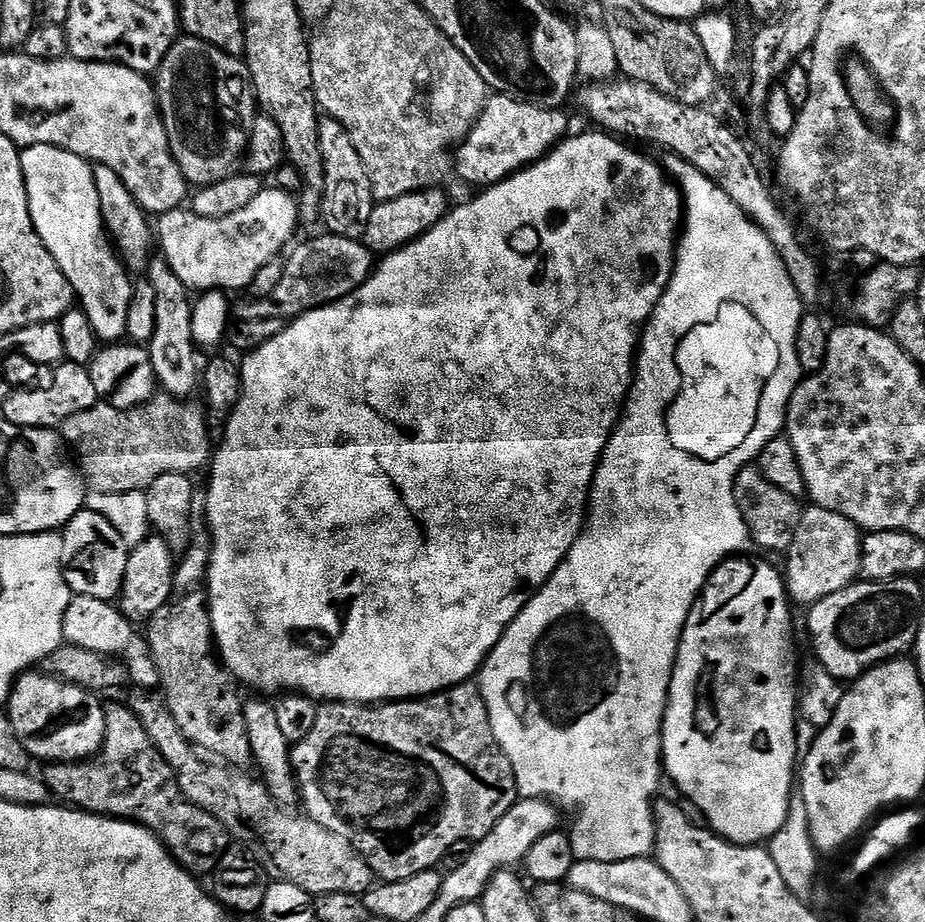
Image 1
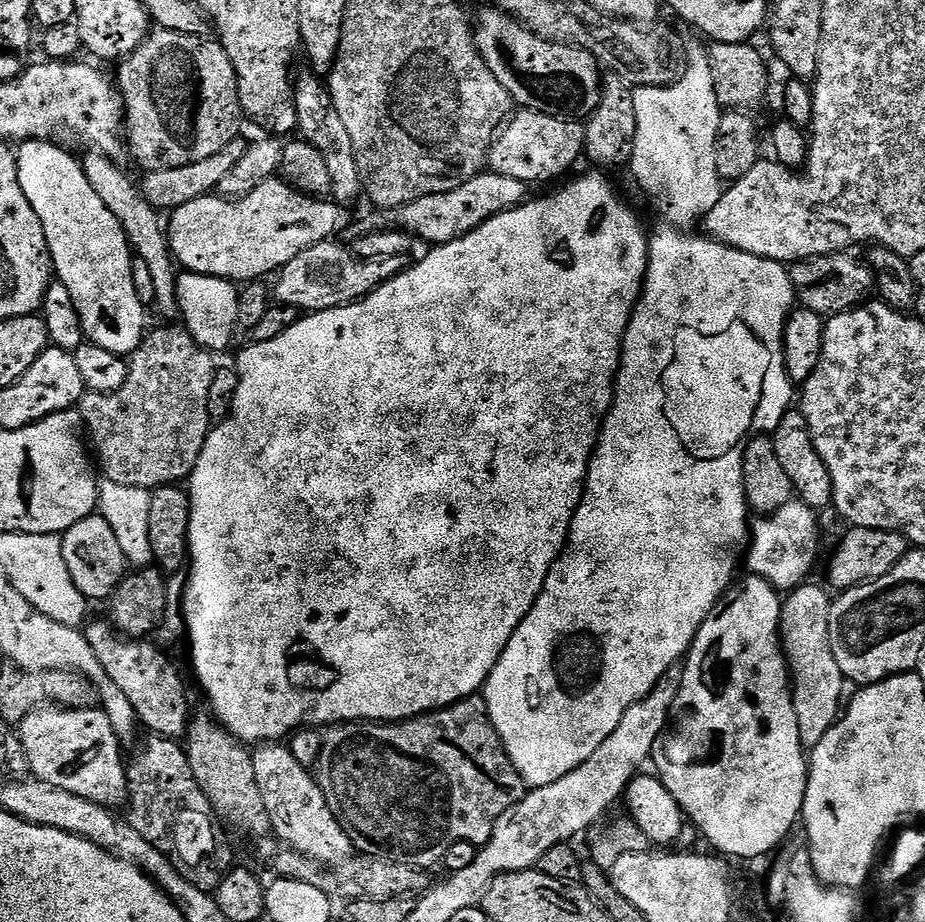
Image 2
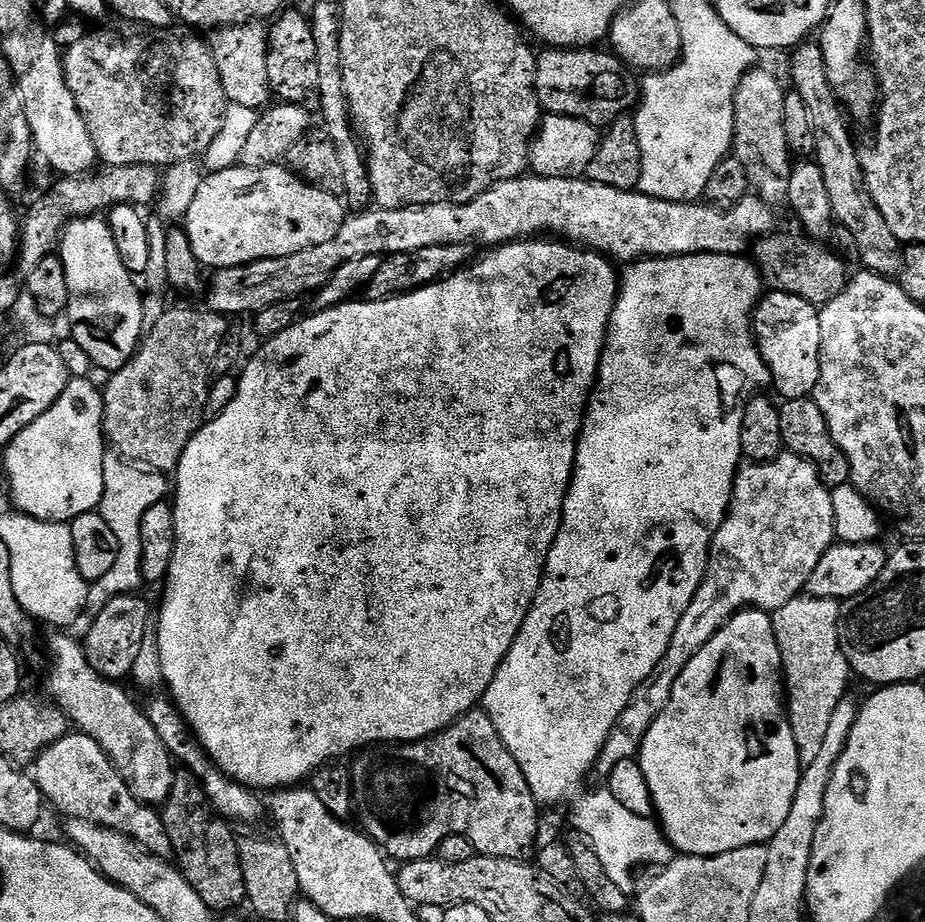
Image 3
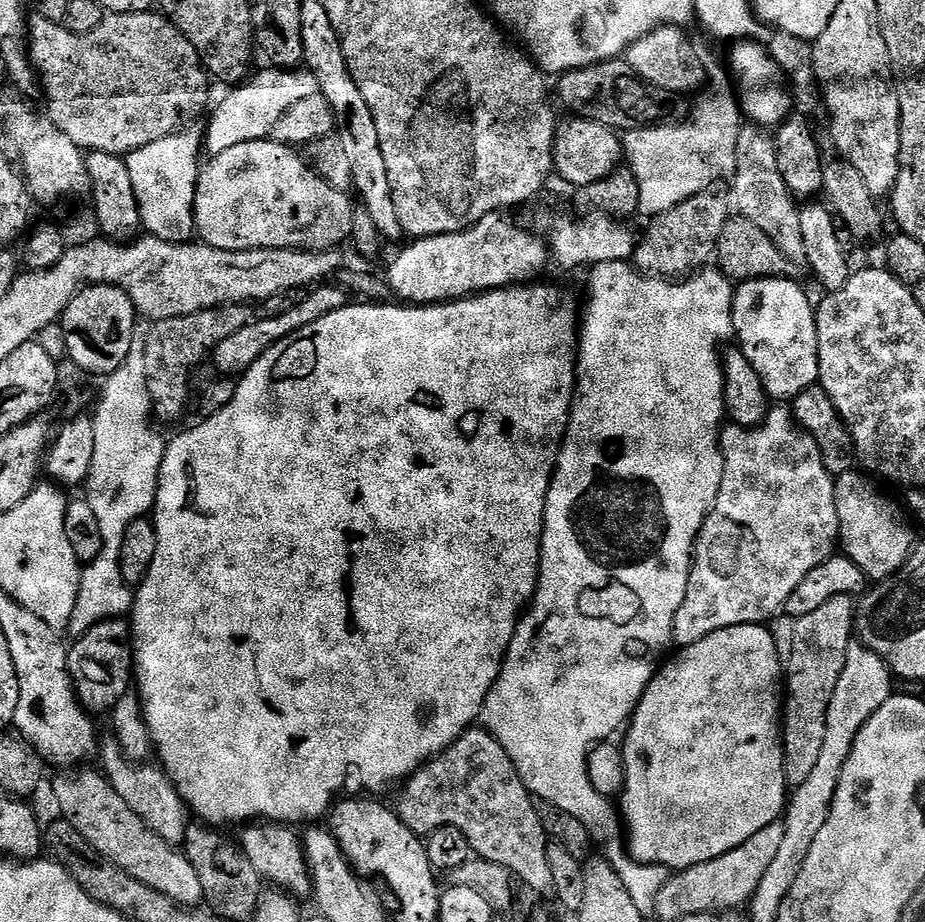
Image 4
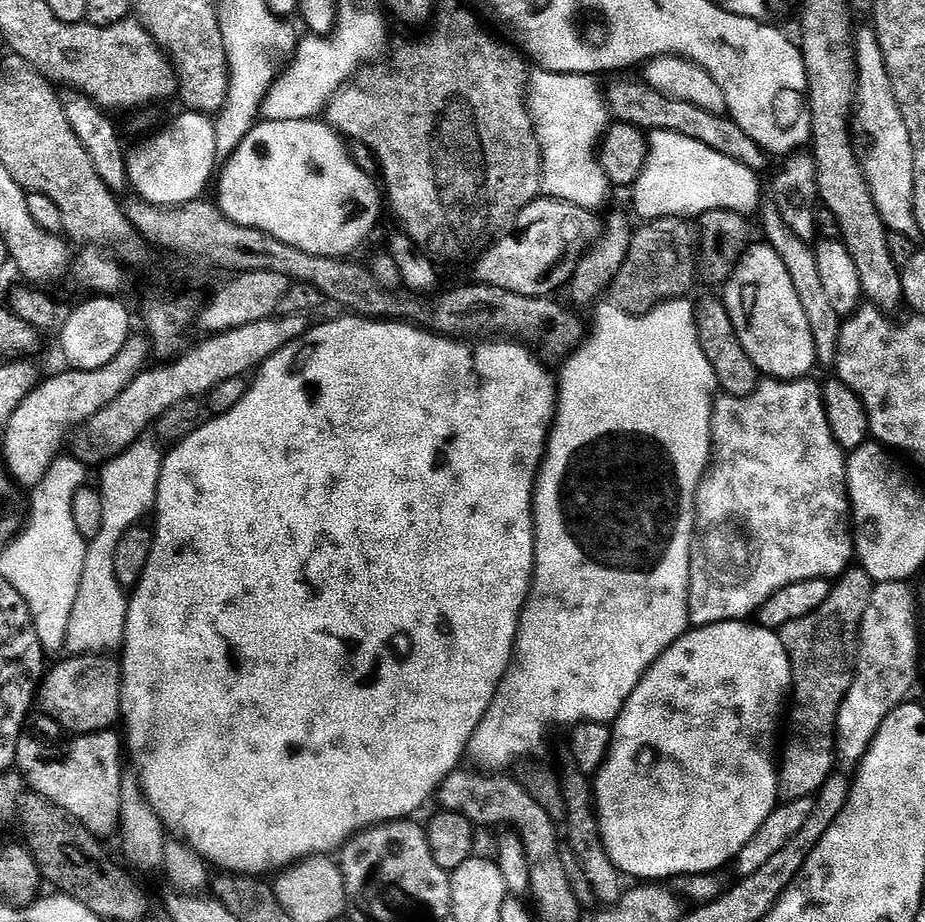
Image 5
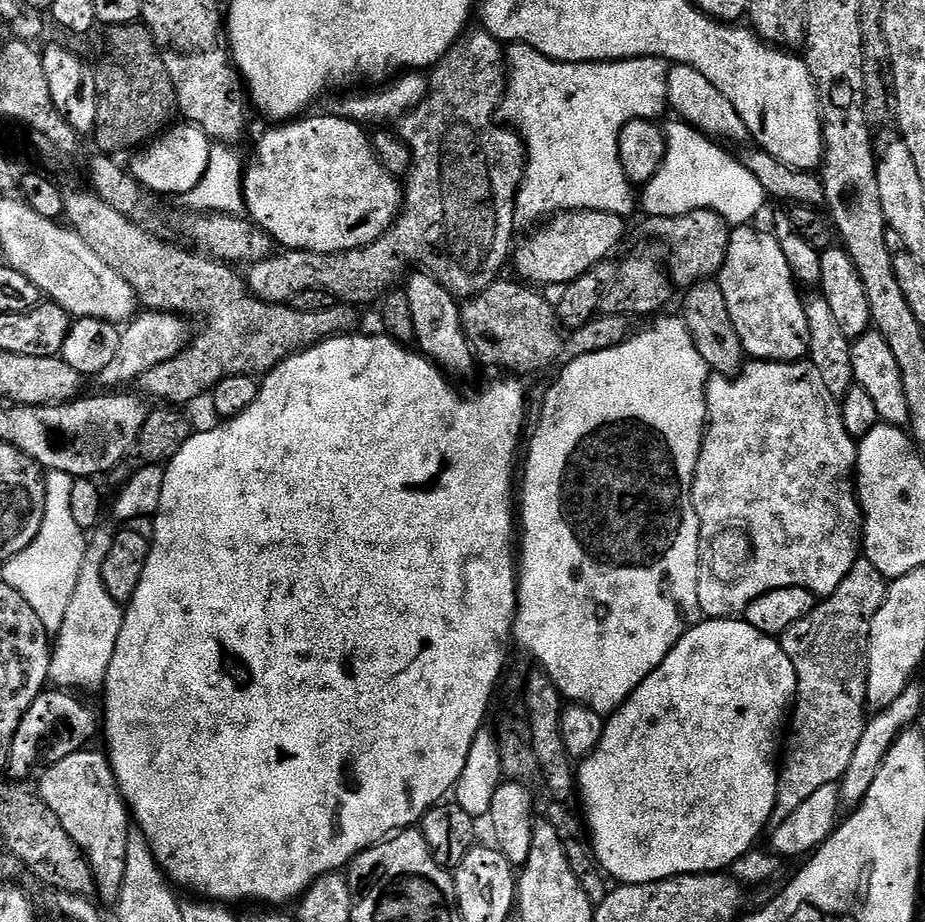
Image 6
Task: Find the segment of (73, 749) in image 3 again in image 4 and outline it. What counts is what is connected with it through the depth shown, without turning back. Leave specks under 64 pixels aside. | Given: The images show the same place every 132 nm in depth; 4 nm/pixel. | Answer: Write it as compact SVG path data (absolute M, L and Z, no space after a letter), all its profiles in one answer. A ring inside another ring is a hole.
M84 766L76 771L64 770L52 784L52 792L56 795L56 804L60 807L59 815L98 854L102 854L114 866L118 866L130 878L150 886L150 890L158 890L158 894L166 894L176 904L185 906L196 906L204 899L202 894L202 882L198 879L198 873L194 866L190 866L188 857L184 855L179 847L168 844L130 806L126 806L126 801L114 790L114 786L109 782L103 771L92 769L92 766Z

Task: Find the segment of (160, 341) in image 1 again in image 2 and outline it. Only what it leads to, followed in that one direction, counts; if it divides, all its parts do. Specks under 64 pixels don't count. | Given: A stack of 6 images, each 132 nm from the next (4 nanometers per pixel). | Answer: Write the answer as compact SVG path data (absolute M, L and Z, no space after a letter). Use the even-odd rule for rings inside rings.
M88 154L88 157L83 157L82 163L90 186L94 186L98 198L102 198L102 202L106 202L106 210L110 210L110 214L114 214L114 218L118 218L118 222L122 222L133 253L139 260L146 262L146 267L150 270L151 281L154 284L155 309L158 308L166 318L177 319L179 317L176 286L178 270L171 253L167 231L163 222L162 224L160 222L161 213L154 206L150 206L150 202L146 202L146 198L140 193L137 181L135 179L132 181L122 169L115 165L117 163L111 157Z

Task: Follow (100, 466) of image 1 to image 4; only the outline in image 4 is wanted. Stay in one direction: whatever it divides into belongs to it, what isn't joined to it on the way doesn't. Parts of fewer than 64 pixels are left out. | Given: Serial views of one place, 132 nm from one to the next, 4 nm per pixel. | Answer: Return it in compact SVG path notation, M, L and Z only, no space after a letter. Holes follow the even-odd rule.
M247 303L223 304L221 308L202 310L182 318L170 318L152 325L146 346L146 374L152 395L152 410L157 421L176 420L188 404L188 379L203 360L207 361L216 347L230 334L238 334L242 326L251 324L254 313Z

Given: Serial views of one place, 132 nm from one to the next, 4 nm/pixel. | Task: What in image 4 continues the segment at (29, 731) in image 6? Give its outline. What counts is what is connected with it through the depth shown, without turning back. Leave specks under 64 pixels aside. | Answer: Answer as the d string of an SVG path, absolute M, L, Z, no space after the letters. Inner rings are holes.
M124 618L107 620L98 626L85 632L68 649L68 664L74 670L74 683L76 685L76 698L89 713L96 712L111 713L114 706L123 696L129 695L134 684L134 645L132 642L132 629L129 621Z

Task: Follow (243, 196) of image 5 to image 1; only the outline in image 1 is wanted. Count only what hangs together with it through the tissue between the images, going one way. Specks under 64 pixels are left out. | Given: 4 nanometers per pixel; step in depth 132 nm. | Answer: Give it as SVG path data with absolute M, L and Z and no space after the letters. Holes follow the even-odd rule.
M270 186L260 191L250 206L226 218L202 218L181 206L163 213L159 220L159 251L185 287L196 294L219 291L231 294L239 288L247 289L254 274L293 243L292 235L300 224L300 210L289 193Z

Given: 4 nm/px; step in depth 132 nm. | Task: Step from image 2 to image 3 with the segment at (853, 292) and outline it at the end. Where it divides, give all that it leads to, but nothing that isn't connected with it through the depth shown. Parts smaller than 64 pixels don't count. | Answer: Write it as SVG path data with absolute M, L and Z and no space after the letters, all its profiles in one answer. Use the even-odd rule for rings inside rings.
M800 234L776 235L761 236L750 248L750 256L755 268L760 271L760 279L769 289L794 294L798 298L806 298L806 302L823 306L836 298L847 286L850 279L849 265L830 247Z

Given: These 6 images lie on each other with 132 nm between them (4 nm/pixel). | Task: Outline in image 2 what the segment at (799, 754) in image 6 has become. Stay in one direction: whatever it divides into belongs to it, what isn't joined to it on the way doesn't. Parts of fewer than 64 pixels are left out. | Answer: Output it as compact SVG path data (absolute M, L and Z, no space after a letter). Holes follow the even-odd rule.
M805 582L800 585L799 588L791 589L783 597L780 605L780 643L782 645L782 651L784 653L784 659L788 662L788 670L790 673L790 679L792 681L792 701L794 702L794 714L798 718L798 734L800 740L803 742L805 749L811 750L818 746L818 742L822 742L822 738L826 738L826 734L836 724L837 720L842 715L842 700L840 704L840 695L844 692L846 687L846 681L842 670L838 670L838 662L834 662L834 650L830 646L830 610L832 609L832 600L830 599L830 592L827 587L812 584L813 582Z

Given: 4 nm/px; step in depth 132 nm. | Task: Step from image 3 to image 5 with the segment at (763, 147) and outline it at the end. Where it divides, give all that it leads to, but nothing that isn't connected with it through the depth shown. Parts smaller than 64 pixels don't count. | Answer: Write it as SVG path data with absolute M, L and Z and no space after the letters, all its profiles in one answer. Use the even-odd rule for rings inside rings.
M765 203L759 209L760 224L764 227L763 239L778 254L778 258L782 258L786 271L790 274L790 278L794 281L794 291L798 294L798 299L802 302L802 310L806 310L806 318L810 322L810 334L814 334L814 342L816 343L816 359L821 365L835 365L836 362L836 342L840 337L840 325L842 318L838 314L838 310L834 310L833 304L830 302L826 289L818 275L818 262L813 245L807 244L798 233L792 229L793 225L784 219L784 213L780 211L775 203Z

